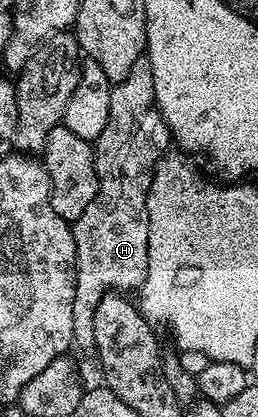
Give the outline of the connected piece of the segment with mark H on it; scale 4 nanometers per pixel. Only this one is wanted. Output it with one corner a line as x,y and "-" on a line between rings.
142,56
132,63
132,71
124,80
117,82
112,88
112,107
108,107
108,123
104,131
100,131
98,140
93,142
94,162
98,176
96,199
88,203
88,208
80,219
72,223
74,242
76,243
76,299
72,303
73,344
88,351
94,349
93,316
96,305
106,293
111,291
137,290
148,271
148,187
152,183
152,175
156,163
162,154
171,148
170,128
158,110
152,79
152,63
150,58

